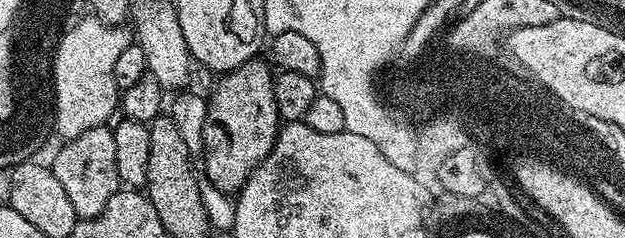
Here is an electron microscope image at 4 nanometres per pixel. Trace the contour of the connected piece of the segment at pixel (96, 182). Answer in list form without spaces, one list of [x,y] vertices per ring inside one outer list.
[[[107,125],[95,126],[86,132],[77,134],[63,143],[64,147],[56,154],[56,159],[50,162],[54,176],[62,183],[67,199],[74,206],[74,212],[79,219],[93,218],[106,208],[110,196],[122,189],[118,176],[118,164],[114,161],[114,136]]]

